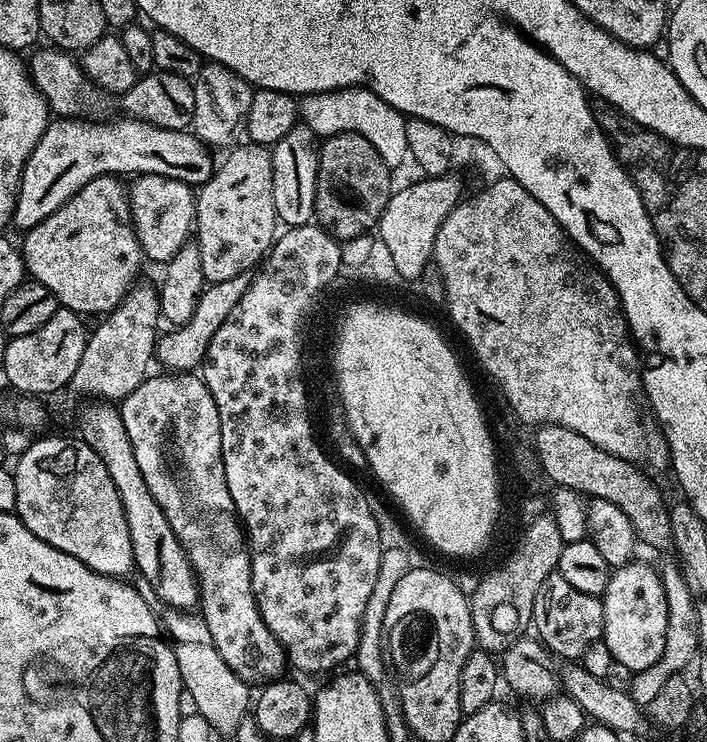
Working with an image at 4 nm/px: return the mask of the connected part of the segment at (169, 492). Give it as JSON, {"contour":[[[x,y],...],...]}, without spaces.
{"contour":[[[149,375],[119,405],[126,434],[130,434],[130,446],[134,446],[134,458],[138,458],[142,478],[146,478],[150,494],[154,494],[154,502],[162,506],[162,514],[166,514],[166,522],[170,522],[170,530],[174,530],[194,570],[200,587],[198,612],[204,617],[214,646],[218,646],[218,654],[222,654],[226,666],[230,666],[245,684],[263,686],[285,675],[286,657],[278,638],[270,634],[270,626],[262,622],[262,614],[252,593],[246,533],[226,486],[218,406],[214,406],[214,398],[199,375],[159,375]]]}

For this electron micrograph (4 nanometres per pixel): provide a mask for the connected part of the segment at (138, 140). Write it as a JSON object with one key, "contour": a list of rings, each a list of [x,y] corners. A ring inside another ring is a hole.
{"contour":[[[56,118],[49,123],[42,138],[38,138],[38,146],[34,146],[30,158],[26,158],[16,209],[12,212],[13,225],[17,224],[20,230],[38,226],[38,222],[50,218],[54,210],[78,194],[86,182],[99,176],[128,178],[136,173],[158,174],[193,186],[205,184],[212,177],[213,153],[191,131],[166,130],[131,118],[116,119]]]}

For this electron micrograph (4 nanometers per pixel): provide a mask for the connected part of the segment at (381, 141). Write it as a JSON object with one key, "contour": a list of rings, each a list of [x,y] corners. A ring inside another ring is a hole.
{"contour":[[[363,86],[359,88],[343,88],[337,92],[319,92],[313,96],[305,96],[299,101],[300,120],[318,138],[327,138],[334,134],[353,132],[362,134],[378,154],[382,154],[382,162],[393,170],[403,160],[409,159],[408,143],[406,142],[406,126],[408,120],[390,102],[382,102],[378,94],[374,94],[371,88]]]}

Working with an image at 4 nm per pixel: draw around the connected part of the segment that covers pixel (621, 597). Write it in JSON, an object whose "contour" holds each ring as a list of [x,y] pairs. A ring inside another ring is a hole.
{"contour":[[[633,562],[623,564],[615,569],[606,586],[604,601],[604,634],[602,639],[606,646],[610,646],[610,654],[617,665],[629,668],[629,673],[646,670],[660,660],[666,646],[666,626],[668,625],[668,606],[666,604],[666,590],[660,581],[660,573],[648,564]]]}

